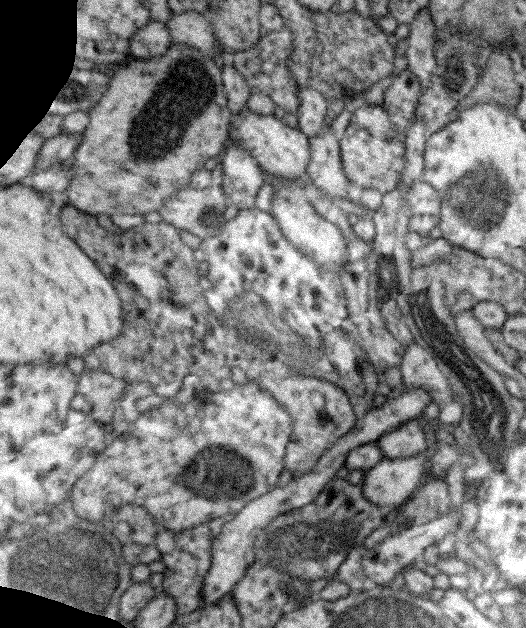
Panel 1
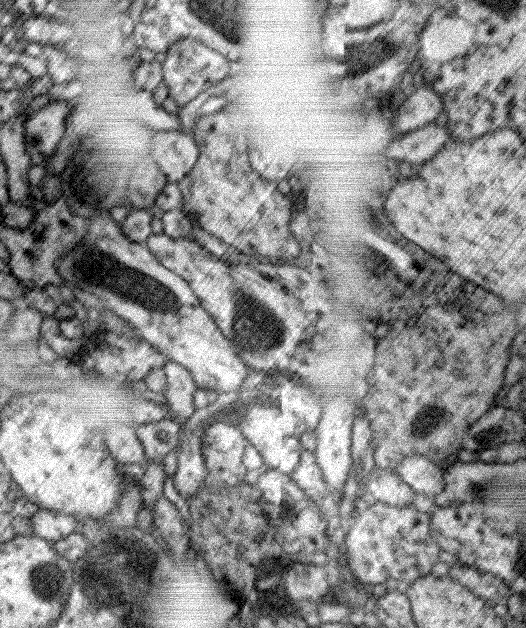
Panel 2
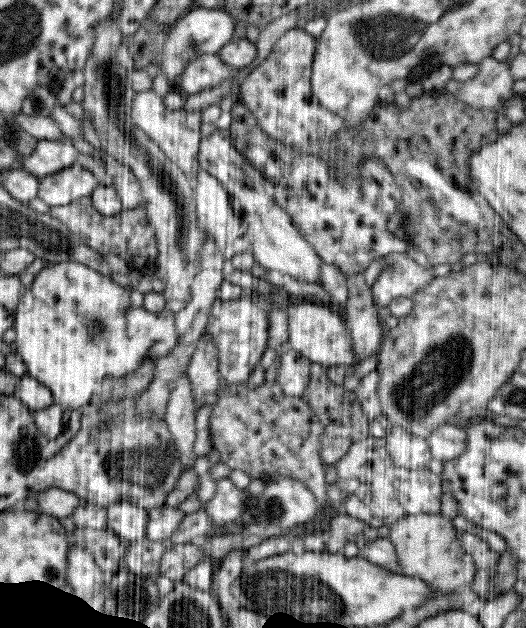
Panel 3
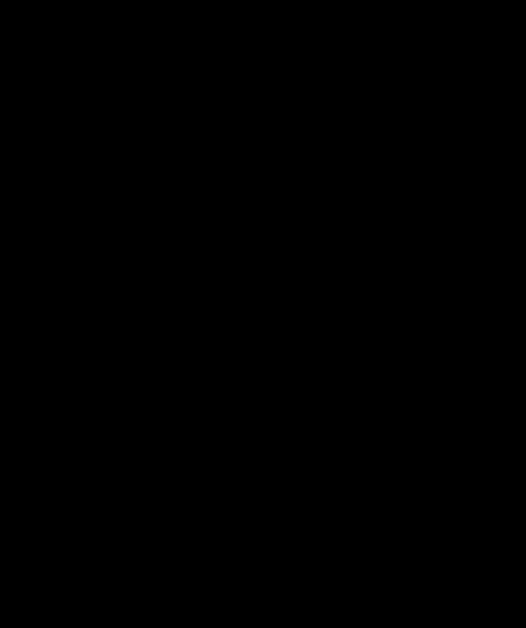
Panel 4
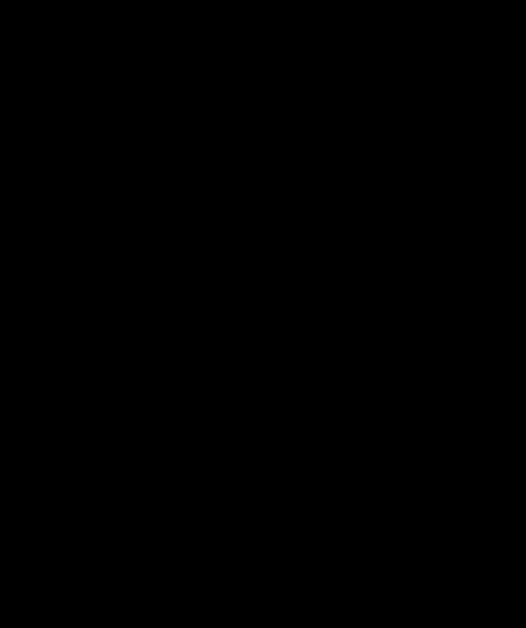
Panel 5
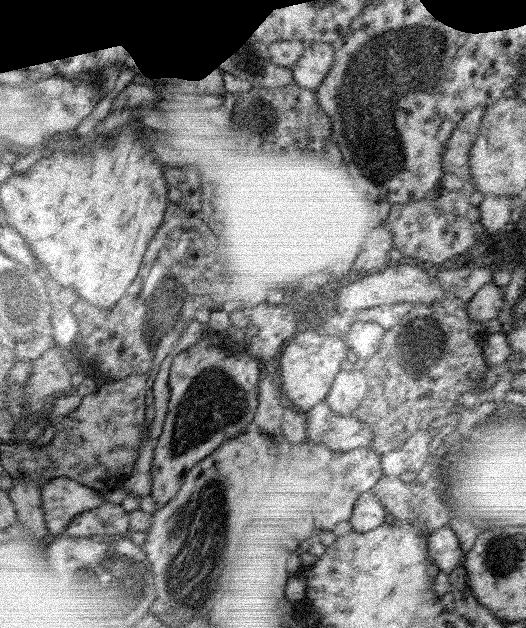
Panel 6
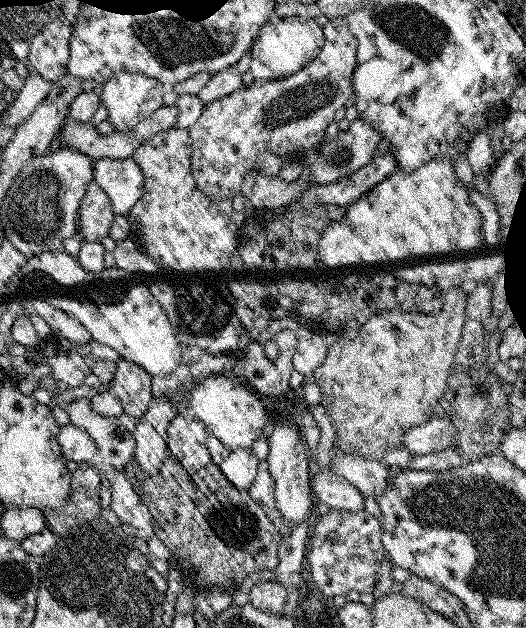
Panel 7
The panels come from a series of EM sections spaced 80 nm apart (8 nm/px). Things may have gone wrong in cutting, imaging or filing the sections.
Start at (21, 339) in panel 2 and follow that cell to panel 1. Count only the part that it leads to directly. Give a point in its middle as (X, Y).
(523, 332)

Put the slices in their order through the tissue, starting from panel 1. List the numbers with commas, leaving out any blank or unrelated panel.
1, 3, 2, 7, 6

